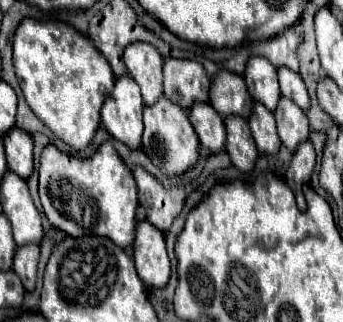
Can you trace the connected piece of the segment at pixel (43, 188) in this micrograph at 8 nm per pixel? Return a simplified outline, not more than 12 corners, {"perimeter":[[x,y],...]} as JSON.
{"perimeter":[[109,141],[47,145],[39,199],[71,237],[135,239],[137,183]]}

